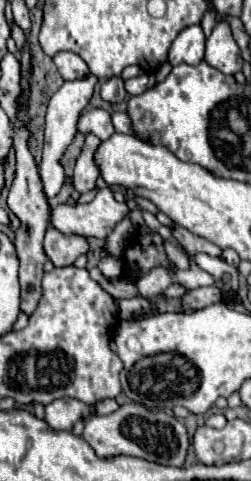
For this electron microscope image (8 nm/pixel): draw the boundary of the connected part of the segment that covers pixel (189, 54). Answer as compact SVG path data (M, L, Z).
M192 25L186 27L176 41L170 47L168 53L168 63L172 67L180 65L180 63L188 63L188 65L198 65L204 57L204 33L200 25Z

